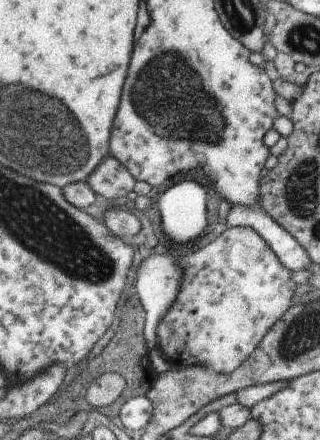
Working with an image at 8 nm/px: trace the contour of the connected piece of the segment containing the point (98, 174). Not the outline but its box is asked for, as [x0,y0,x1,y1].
[87,156,137,200]

